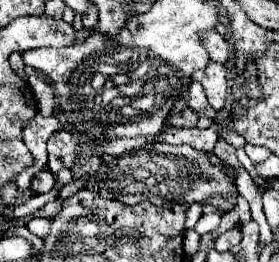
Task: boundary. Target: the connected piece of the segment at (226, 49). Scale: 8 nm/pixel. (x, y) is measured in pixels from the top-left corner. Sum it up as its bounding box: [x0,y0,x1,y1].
[205,34,231,64]

